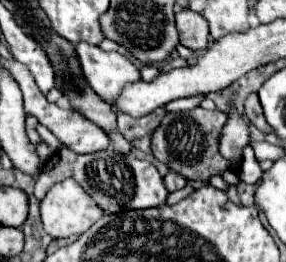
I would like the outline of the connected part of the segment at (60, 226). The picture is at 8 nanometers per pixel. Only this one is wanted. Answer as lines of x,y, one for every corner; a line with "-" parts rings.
74,179
52,185
40,203
42,225
52,239
82,235
102,215
102,209
94,205
92,197

